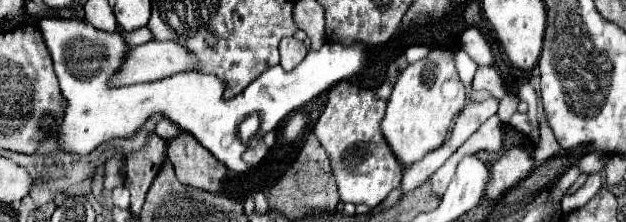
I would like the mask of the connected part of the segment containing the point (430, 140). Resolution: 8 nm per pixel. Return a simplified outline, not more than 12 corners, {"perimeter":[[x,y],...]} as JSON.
{"perimeter":[[451,50],[409,64],[381,132],[397,160],[445,142],[467,92]]}

